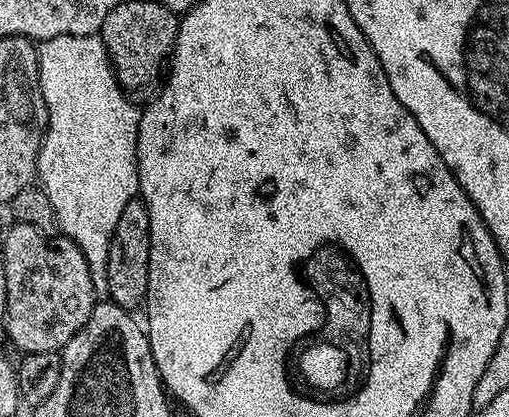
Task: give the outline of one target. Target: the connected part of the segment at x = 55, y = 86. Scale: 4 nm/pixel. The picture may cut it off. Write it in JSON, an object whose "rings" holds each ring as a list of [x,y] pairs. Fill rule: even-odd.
{"rings":[[[58,35],[49,41],[39,42],[38,56],[40,59],[40,90],[48,108],[48,130],[44,132],[44,142],[40,145],[40,154],[36,160],[38,185],[50,199],[50,207],[54,207],[59,232],[71,239],[82,251],[82,255],[92,272],[92,282],[97,298],[104,299],[108,297],[108,252],[114,235],[114,227],[118,227],[118,218],[126,208],[126,203],[130,203],[140,191],[140,176],[136,166],[136,140],[138,139],[141,110],[128,100],[127,95],[120,88],[120,84],[116,82],[116,73],[112,69],[112,61],[109,59],[104,41],[99,35],[91,37],[86,35]]]}

